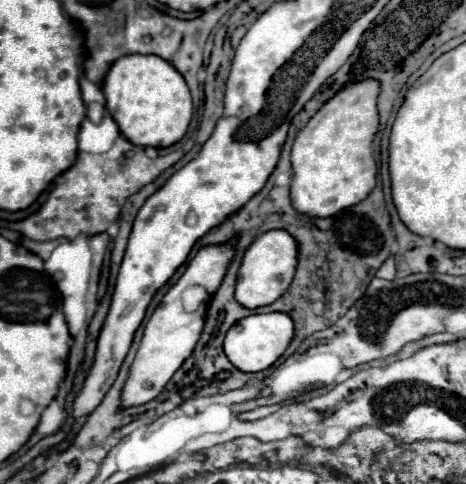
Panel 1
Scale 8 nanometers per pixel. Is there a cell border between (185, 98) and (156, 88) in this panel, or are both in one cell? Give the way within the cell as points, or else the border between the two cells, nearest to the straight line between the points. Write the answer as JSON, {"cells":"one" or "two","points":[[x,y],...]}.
{"cells":"one","points":[[182,90]]}

